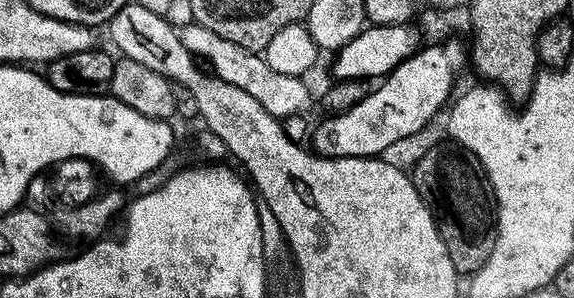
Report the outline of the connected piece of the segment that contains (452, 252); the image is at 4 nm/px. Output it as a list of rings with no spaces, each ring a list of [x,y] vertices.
[[[445,143],[432,145],[415,162],[412,179],[434,213],[434,225],[438,227],[448,258],[452,258],[452,266],[460,274],[473,274],[488,262],[498,236],[494,193],[482,177],[482,163],[476,154],[459,144]]]

